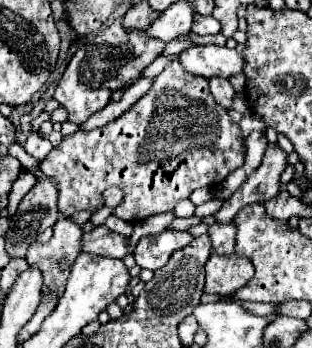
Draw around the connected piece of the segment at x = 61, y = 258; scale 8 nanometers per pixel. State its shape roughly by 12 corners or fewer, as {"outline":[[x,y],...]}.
{"outline":[[58,219],[48,243],[26,261],[42,271],[42,295],[62,297],[80,253],[82,229]]}

